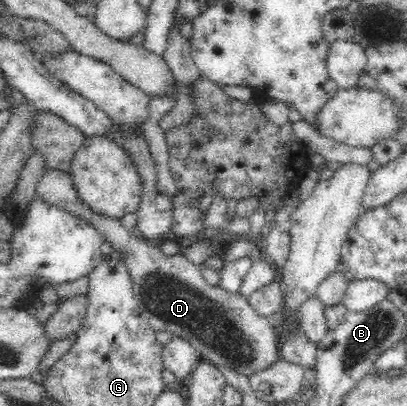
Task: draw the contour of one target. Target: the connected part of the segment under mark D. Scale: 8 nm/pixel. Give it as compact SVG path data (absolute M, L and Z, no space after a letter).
M47 168L37 187L39 198L88 222L102 242L109 242L112 250L122 256L132 280L132 291L141 318L156 331L181 337L195 348L200 359L226 366L235 374L248 377L271 368L275 362L283 359L281 335L271 326L267 317L257 314L248 299L238 293L225 292L218 285L209 285L203 278L202 269L181 252L166 256L143 236L139 237L134 229L123 225L121 219L95 213L79 197L70 174Z

